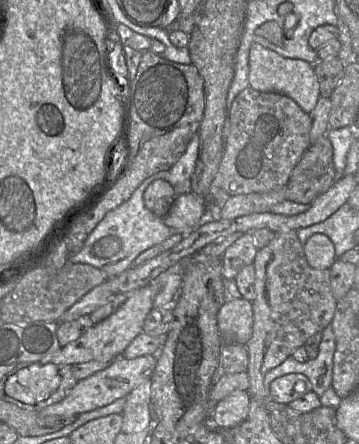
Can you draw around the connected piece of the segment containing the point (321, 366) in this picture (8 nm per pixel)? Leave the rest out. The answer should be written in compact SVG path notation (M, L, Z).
M328 325L322 331L322 340L319 345L318 356L306 362L298 362L292 355L289 356L280 365L271 369L265 375L265 389L269 389L271 382L280 376L300 373L310 380L312 391L321 397L332 384L332 368L335 350L335 335L331 325Z

